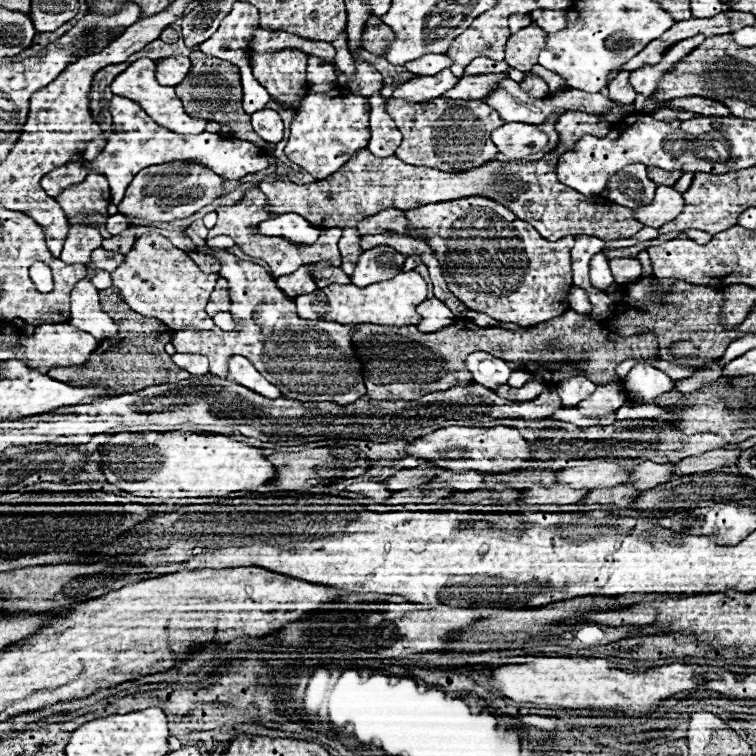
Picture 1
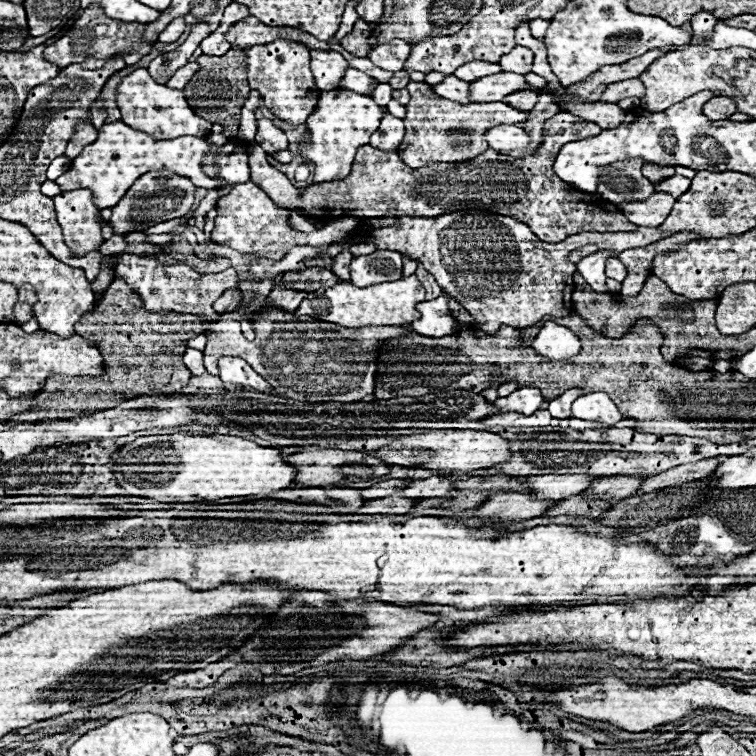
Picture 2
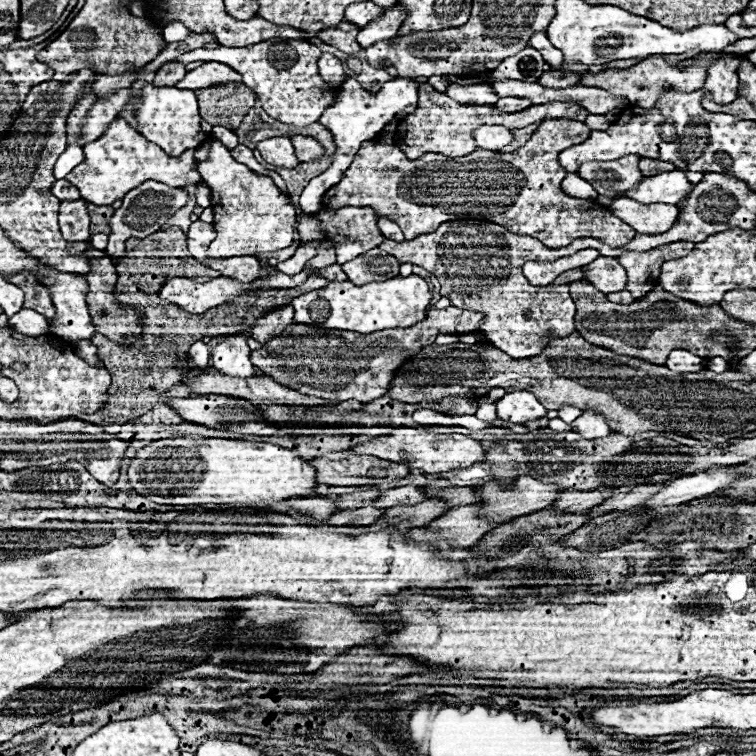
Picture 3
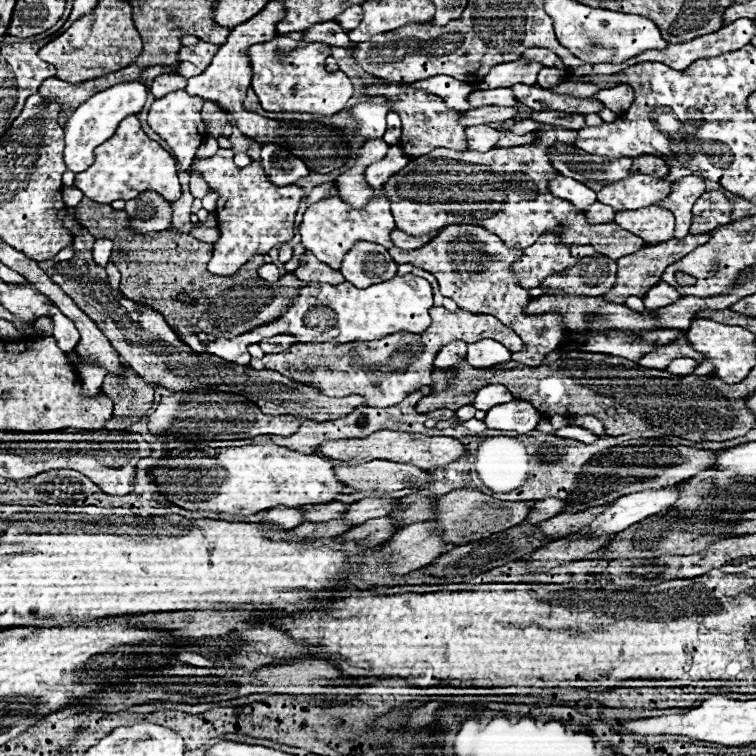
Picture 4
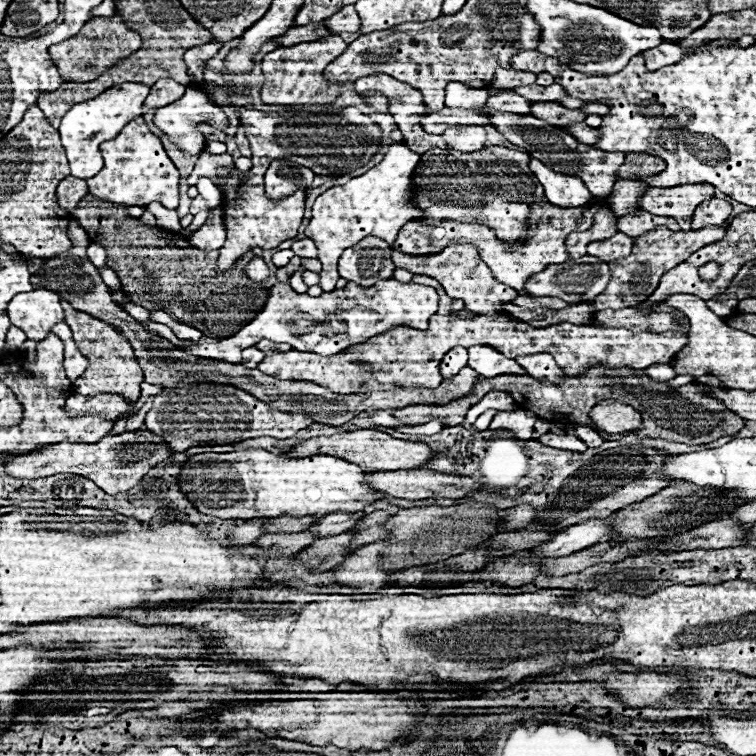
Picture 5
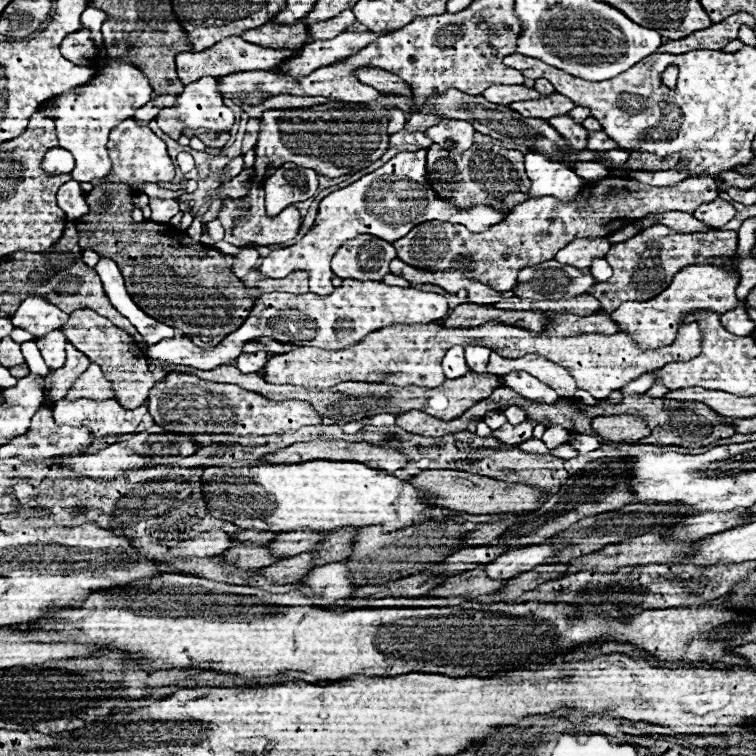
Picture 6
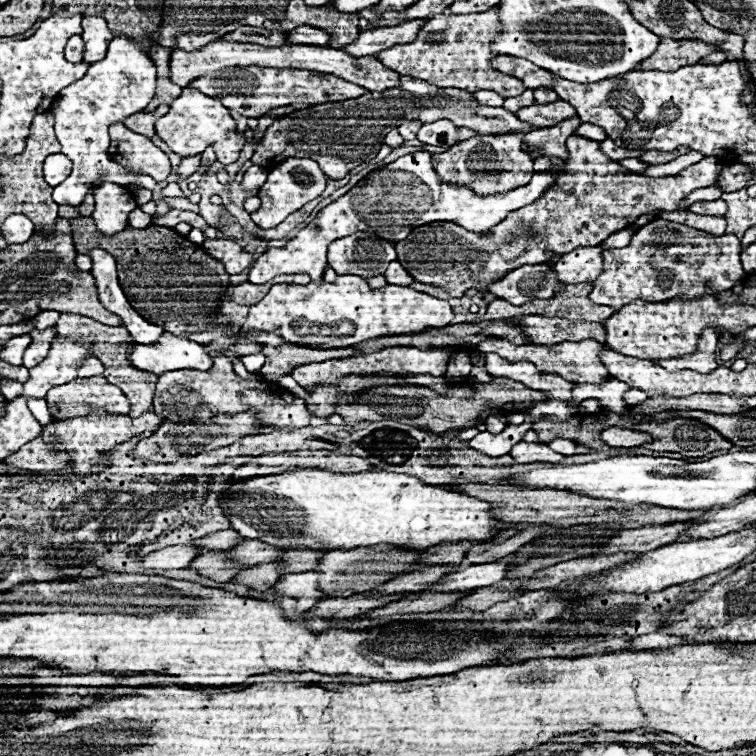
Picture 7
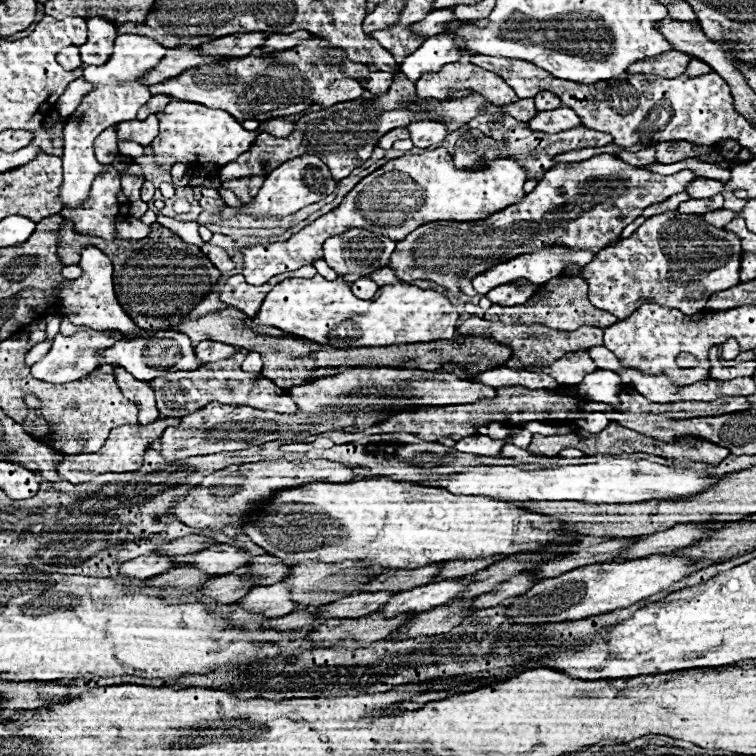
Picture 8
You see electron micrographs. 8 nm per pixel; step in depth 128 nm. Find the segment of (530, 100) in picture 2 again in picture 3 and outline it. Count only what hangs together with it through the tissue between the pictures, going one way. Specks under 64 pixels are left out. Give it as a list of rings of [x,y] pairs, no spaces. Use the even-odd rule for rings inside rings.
[[[500,98],[496,104],[494,104],[498,110],[502,112],[518,112],[518,110],[524,110],[530,106],[528,100],[520,100],[520,98]]]

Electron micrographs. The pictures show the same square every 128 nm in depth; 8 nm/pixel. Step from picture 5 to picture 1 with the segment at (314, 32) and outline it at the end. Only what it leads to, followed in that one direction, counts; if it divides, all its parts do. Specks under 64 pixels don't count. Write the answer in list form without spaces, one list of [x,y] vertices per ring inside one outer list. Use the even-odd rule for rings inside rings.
[[[374,26],[374,28],[364,28],[362,32],[362,48],[376,54],[376,56],[382,56],[384,54],[384,48],[394,40],[394,34],[388,26]]]

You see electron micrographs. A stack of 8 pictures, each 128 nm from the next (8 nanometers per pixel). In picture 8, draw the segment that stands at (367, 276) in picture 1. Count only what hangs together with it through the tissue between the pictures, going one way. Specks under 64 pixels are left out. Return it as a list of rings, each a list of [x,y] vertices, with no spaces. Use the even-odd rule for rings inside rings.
[[[352,228],[324,242],[324,260],[340,276],[350,272],[372,274],[388,264],[396,242],[370,230]]]

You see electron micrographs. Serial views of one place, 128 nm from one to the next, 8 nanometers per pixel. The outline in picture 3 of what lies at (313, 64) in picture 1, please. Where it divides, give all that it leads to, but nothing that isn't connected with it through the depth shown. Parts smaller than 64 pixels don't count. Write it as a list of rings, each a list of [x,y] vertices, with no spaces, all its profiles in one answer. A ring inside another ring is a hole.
[[[322,53],[320,62],[318,62],[320,76],[333,86],[341,85],[345,81],[343,79],[348,78],[345,74],[344,67],[344,63],[330,53]]]

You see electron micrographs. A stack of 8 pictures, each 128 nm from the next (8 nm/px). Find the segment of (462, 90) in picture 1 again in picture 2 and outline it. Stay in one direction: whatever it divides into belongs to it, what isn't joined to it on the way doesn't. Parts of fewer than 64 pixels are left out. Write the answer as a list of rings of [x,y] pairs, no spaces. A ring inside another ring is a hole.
[[[498,72],[492,76],[484,76],[470,84],[472,102],[498,102],[504,96],[518,90],[536,90],[532,88],[524,76],[512,72]]]

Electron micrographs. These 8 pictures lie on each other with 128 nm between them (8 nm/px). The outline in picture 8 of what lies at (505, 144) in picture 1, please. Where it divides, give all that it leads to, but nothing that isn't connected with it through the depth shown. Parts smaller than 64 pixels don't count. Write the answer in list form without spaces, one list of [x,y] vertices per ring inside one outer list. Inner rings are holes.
[[[432,120],[410,122],[406,126],[406,130],[416,148],[434,148],[434,146],[440,146],[440,142],[446,138],[444,126],[440,122],[432,122]]]

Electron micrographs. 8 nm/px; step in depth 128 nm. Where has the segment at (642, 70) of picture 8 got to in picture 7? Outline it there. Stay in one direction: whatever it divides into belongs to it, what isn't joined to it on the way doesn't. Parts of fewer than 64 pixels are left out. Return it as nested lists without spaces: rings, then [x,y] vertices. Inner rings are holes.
[[[664,38],[658,46],[658,50],[640,62],[636,68],[638,70],[662,70],[662,72],[672,72],[690,66],[690,62],[698,62],[702,56],[712,54],[714,48],[698,42],[698,40],[668,40]]]

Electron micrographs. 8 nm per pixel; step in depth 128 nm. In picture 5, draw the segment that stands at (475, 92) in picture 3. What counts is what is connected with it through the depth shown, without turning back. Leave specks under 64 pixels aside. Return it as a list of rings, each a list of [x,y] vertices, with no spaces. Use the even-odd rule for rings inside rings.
[[[500,92],[496,96],[490,96],[486,106],[496,108],[496,110],[506,110],[506,112],[516,112],[516,114],[530,114],[530,104],[526,98],[514,94],[514,92]]]

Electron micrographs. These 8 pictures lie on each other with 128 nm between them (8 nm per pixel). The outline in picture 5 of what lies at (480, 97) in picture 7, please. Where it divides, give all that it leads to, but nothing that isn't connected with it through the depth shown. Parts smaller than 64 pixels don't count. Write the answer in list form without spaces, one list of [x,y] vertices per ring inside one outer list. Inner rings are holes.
[[[532,84],[532,86],[516,86],[516,88],[502,88],[502,90],[514,90],[516,94],[524,96],[526,100],[532,100],[532,102],[554,102],[554,100],[560,100],[566,96],[562,86],[558,86],[558,84],[552,84],[552,86]]]

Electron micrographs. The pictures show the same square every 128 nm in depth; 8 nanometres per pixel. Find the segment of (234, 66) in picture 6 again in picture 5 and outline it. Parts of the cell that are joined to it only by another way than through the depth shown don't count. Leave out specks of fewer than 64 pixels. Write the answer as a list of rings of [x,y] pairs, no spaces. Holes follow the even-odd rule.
[[[208,42],[208,44],[194,46],[194,48],[190,48],[190,50],[184,54],[184,62],[186,62],[186,68],[188,68],[188,74],[190,74],[192,82],[202,82],[202,80],[204,80],[206,62],[208,62],[210,58],[214,58],[220,48],[222,48],[220,42]]]

